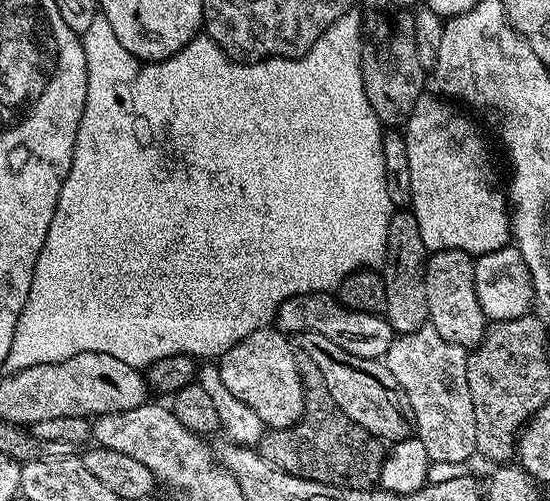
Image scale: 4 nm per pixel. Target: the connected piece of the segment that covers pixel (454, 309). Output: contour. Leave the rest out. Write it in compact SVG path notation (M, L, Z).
M436 250L428 257L423 279L429 304L429 325L437 328L437 332L441 332L449 344L464 348L478 346L489 323L475 291L475 258L463 250Z

